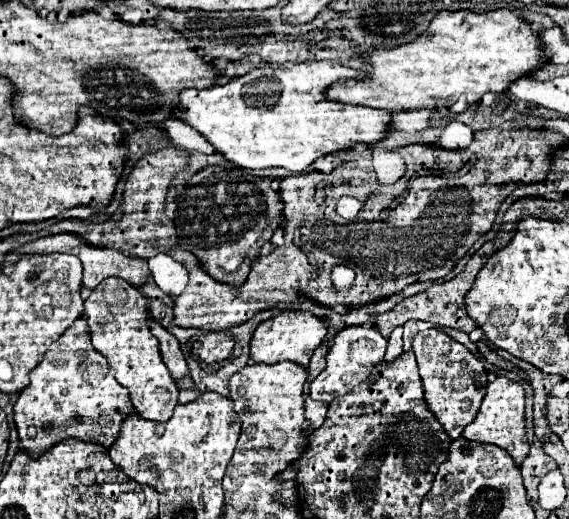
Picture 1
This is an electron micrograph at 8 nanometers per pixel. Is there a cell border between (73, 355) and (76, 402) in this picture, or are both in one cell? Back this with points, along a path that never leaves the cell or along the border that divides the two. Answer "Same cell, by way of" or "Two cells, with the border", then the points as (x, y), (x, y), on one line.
Same cell, by way of (75, 401)

